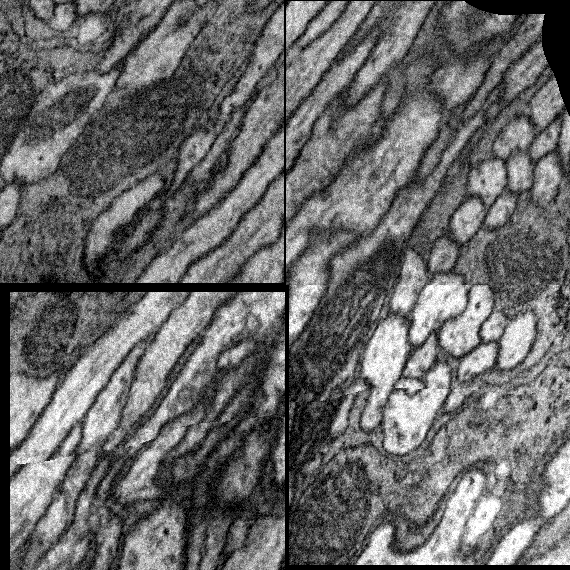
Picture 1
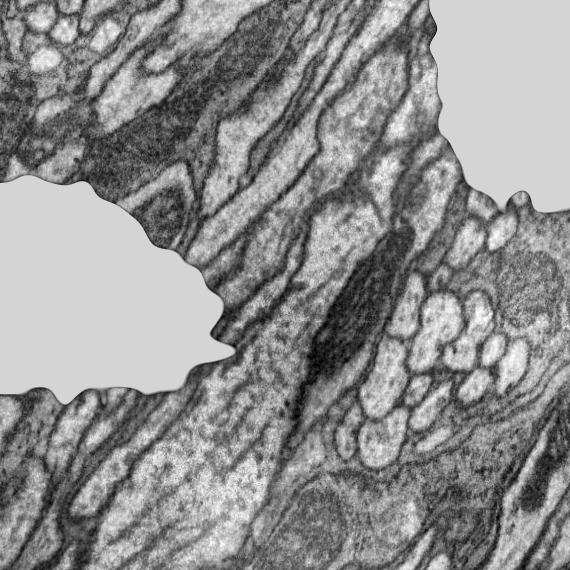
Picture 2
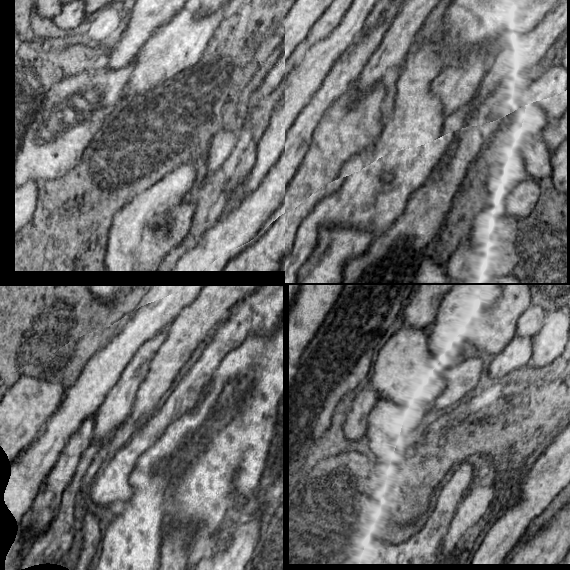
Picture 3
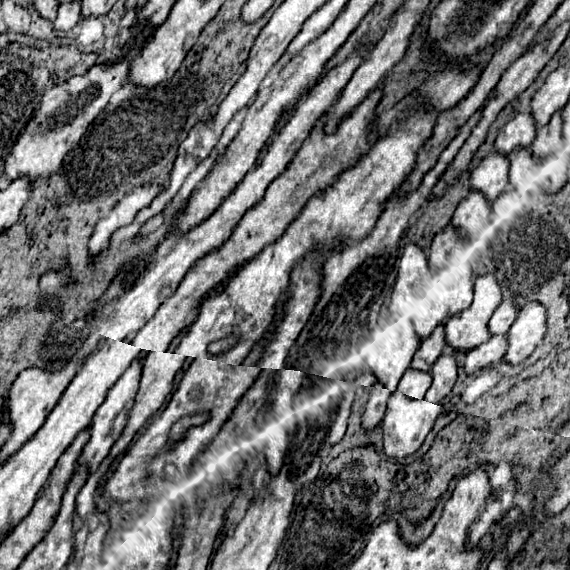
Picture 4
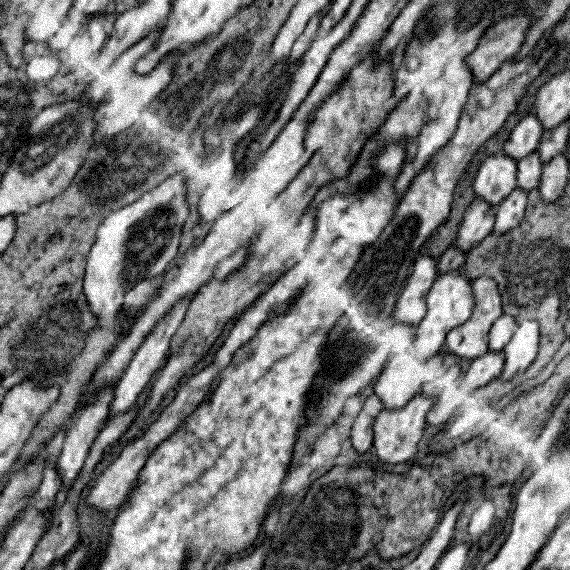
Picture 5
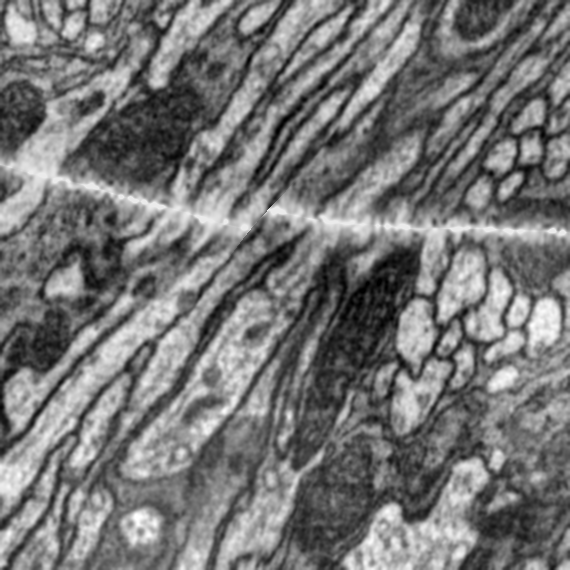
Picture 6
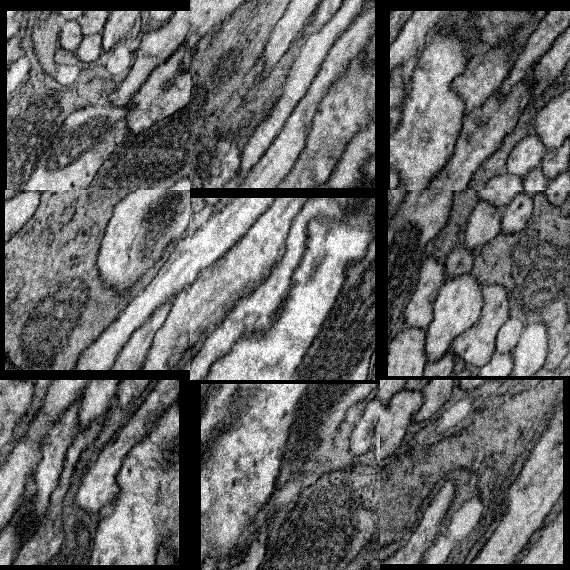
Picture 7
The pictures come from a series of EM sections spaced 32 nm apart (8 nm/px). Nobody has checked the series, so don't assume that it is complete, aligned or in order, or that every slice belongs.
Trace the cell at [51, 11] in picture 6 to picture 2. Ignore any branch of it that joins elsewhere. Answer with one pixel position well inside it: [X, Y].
[41, 19]

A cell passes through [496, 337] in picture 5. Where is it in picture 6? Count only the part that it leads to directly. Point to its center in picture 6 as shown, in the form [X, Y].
[517, 315]

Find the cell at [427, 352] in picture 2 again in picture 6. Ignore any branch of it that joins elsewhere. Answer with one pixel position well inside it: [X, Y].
[466, 283]

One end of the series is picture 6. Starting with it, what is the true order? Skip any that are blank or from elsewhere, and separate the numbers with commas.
6, 4, 1, 3, 7, 5, 2

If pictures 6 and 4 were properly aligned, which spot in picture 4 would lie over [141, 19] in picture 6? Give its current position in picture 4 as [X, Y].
[140, 9]

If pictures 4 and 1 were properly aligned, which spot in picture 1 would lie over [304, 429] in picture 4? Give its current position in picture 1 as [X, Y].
[307, 424]

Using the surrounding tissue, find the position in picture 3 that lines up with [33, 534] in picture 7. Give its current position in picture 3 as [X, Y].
[45, 530]

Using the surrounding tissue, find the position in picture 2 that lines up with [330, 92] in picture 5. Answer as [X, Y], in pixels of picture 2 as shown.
[344, 88]

